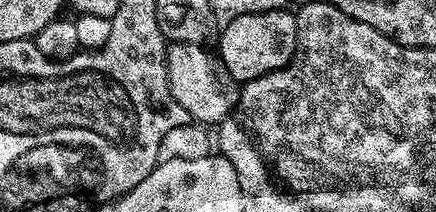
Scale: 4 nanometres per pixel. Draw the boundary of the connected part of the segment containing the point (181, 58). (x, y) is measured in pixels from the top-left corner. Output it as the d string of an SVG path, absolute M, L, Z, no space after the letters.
M173 43L166 51L166 66L168 69L168 84L170 93L182 109L186 109L189 120L205 125L218 125L236 107L238 98L238 84L230 77L226 65L220 59L219 54L208 52L207 46L199 43Z

